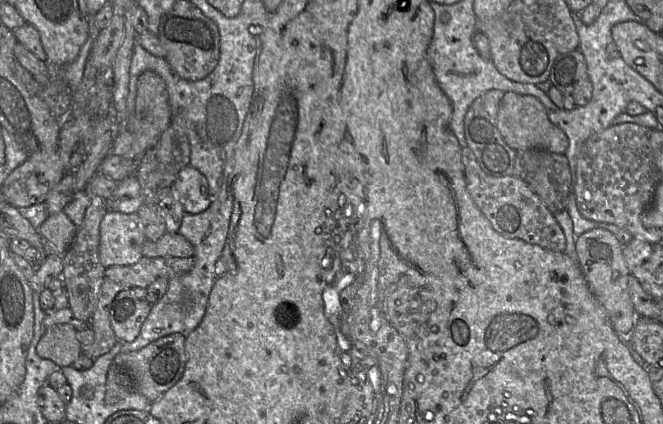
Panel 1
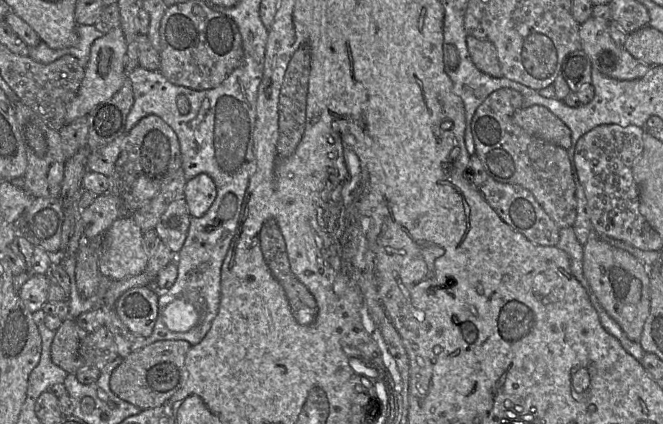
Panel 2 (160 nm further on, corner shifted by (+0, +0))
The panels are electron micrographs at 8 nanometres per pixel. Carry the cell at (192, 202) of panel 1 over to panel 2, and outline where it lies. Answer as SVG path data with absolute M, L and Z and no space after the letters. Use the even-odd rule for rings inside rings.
M201 173L186 182L183 198L191 217L202 217L216 198L216 186L212 178Z

